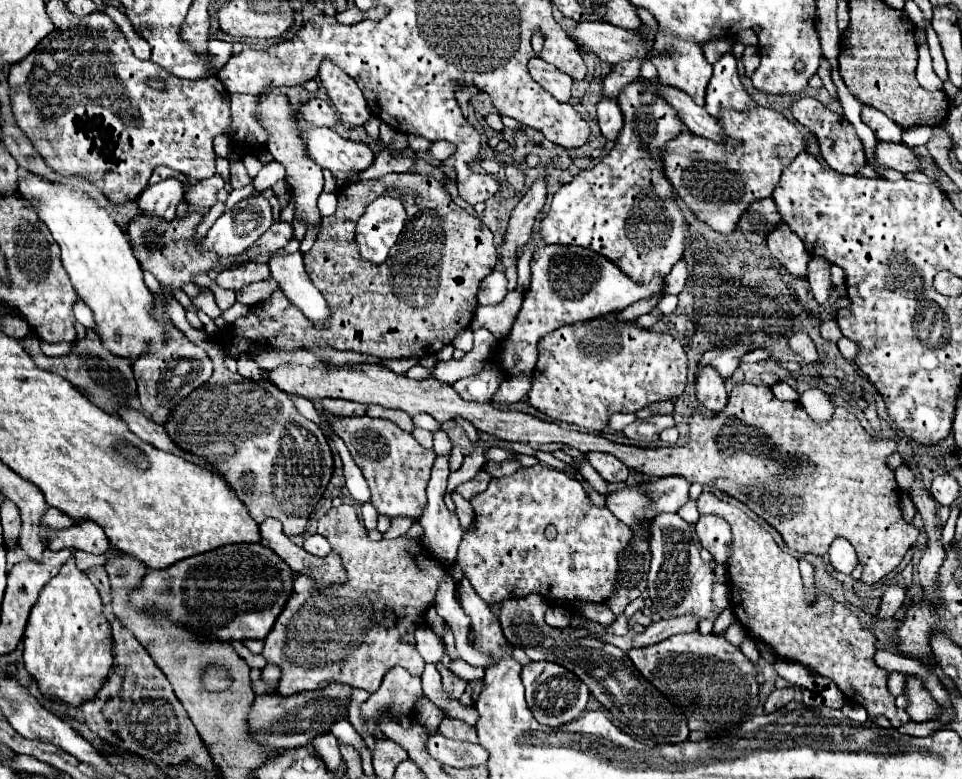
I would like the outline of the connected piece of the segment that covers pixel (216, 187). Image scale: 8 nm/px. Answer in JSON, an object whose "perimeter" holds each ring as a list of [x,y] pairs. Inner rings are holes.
{"perimeter":[[[215,174],[210,179],[204,179],[204,181],[198,181],[196,185],[188,187],[188,193],[186,193],[186,201],[192,203],[192,205],[198,205],[202,209],[210,209],[212,205],[216,205],[216,195],[218,191],[224,188],[224,181],[220,175]]]}

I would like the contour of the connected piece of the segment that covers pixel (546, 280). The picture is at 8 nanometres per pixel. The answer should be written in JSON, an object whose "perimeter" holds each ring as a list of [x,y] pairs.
{"perimeter":[[[542,245],[536,249],[530,267],[532,283],[524,293],[522,309],[510,333],[496,343],[492,353],[492,361],[504,369],[506,377],[518,377],[534,369],[536,345],[546,333],[562,325],[622,311],[634,301],[660,293],[664,283],[664,279],[656,277],[648,285],[636,285],[634,281],[628,281],[628,277],[624,277],[624,273],[620,273],[620,269],[616,269],[616,265],[606,257],[576,245]]]}

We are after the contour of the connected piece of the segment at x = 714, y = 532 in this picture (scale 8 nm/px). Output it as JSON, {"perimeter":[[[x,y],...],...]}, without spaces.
{"perimeter":[[[700,515],[696,523],[696,535],[706,551],[714,557],[714,561],[722,567],[728,567],[730,561],[730,545],[732,545],[732,533],[728,529],[728,523],[720,517],[712,515]]]}

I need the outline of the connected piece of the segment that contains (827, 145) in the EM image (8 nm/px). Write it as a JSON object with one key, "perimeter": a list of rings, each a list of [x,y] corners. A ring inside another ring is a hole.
{"perimeter":[[[796,99],[790,105],[790,111],[794,115],[794,119],[804,125],[816,139],[818,139],[818,147],[820,147],[820,155],[824,157],[824,161],[838,173],[844,175],[858,175],[860,169],[866,165],[866,155],[864,155],[864,145],[858,139],[854,127],[848,123],[848,119],[844,115],[836,115],[832,113],[828,107],[824,107],[818,99]]]}

